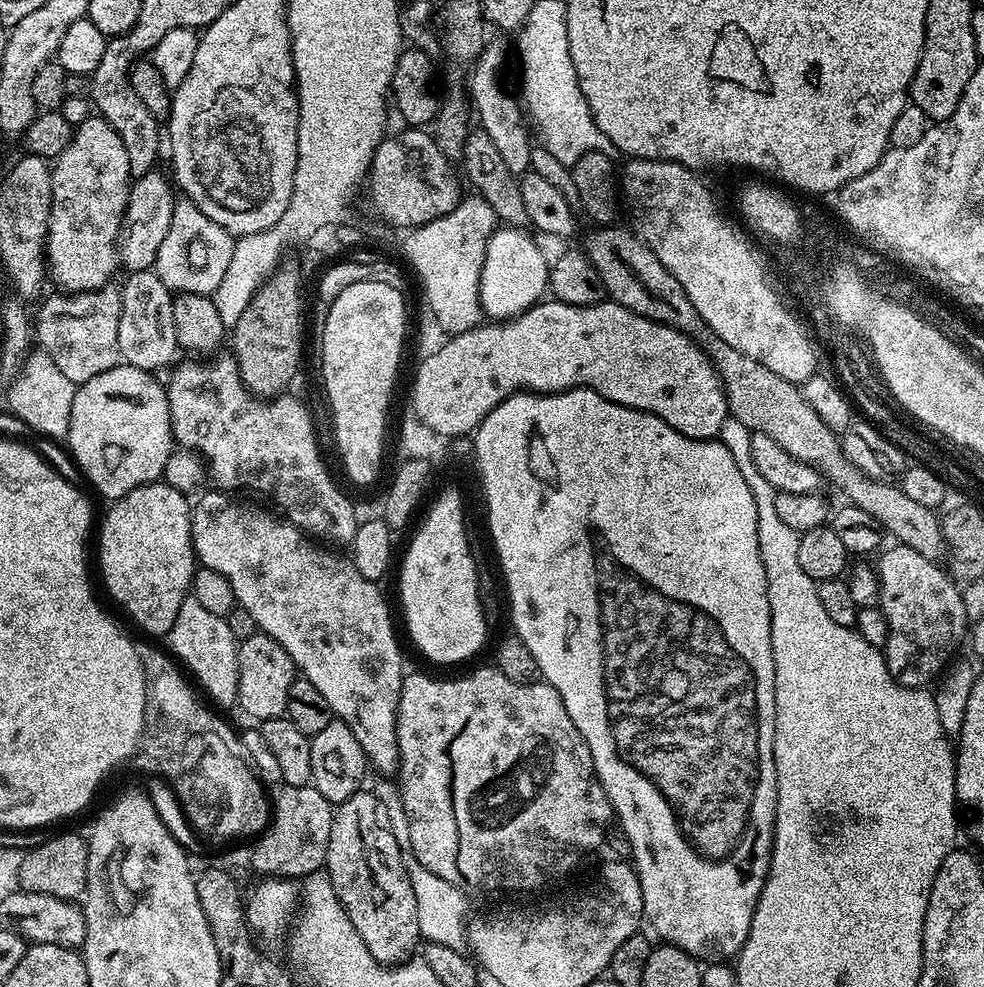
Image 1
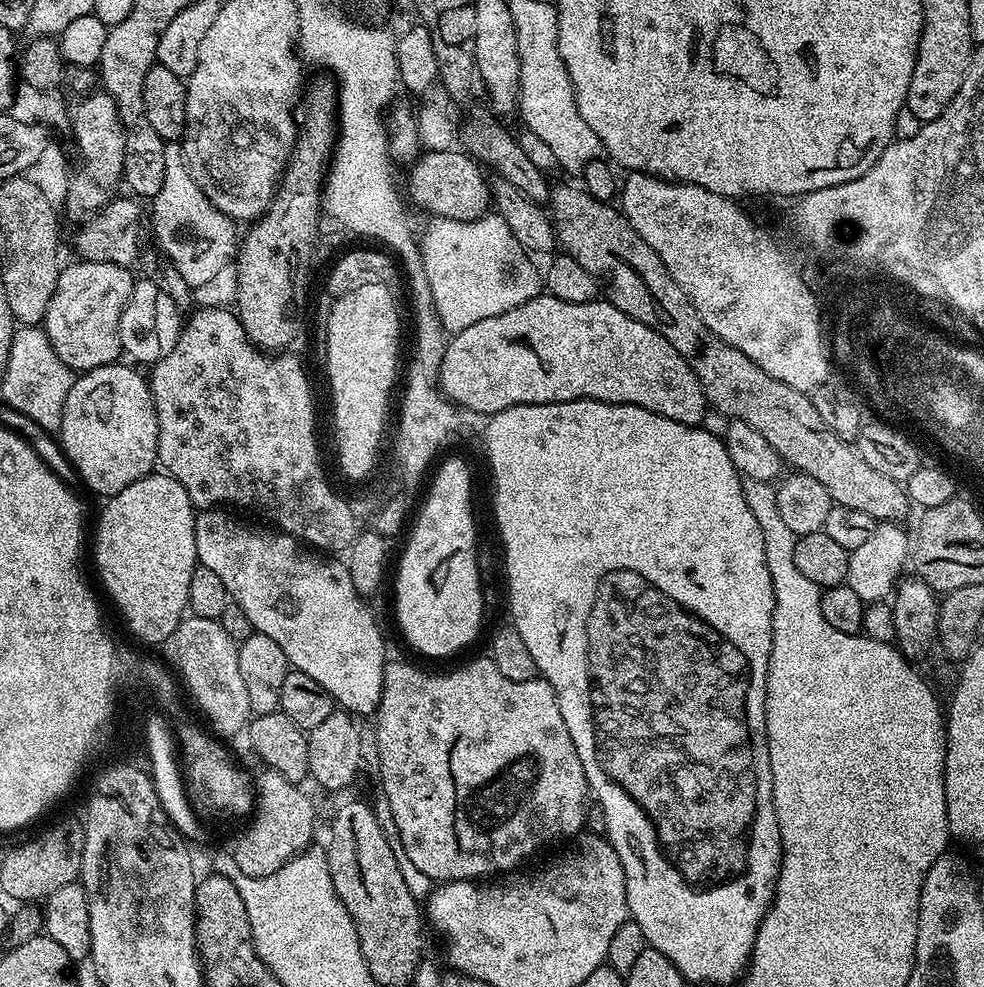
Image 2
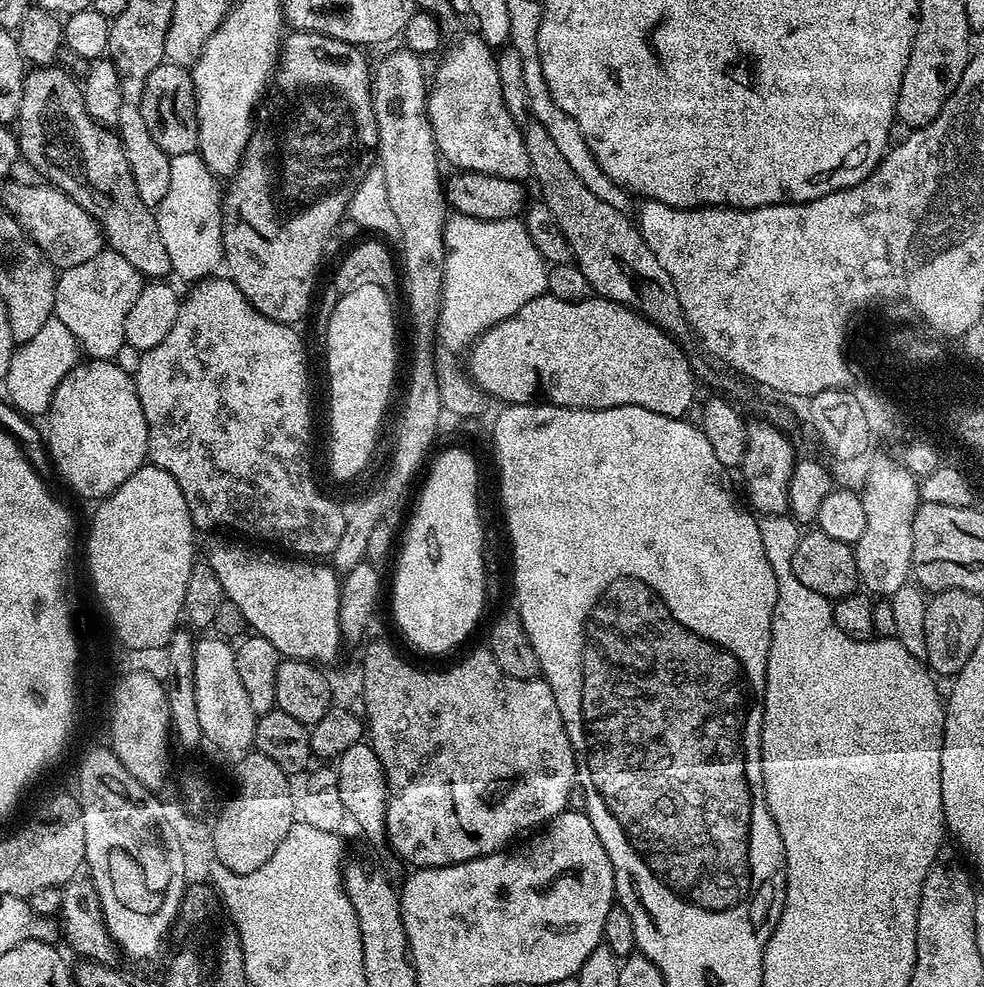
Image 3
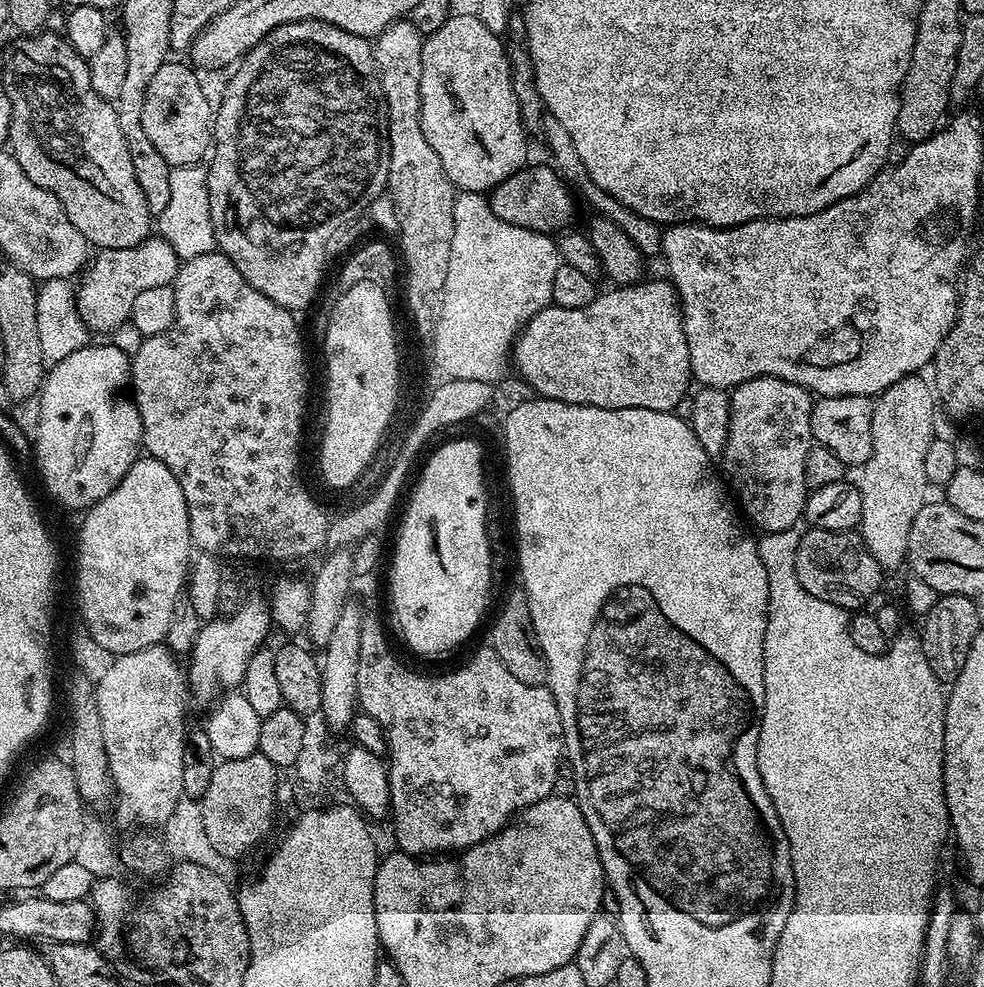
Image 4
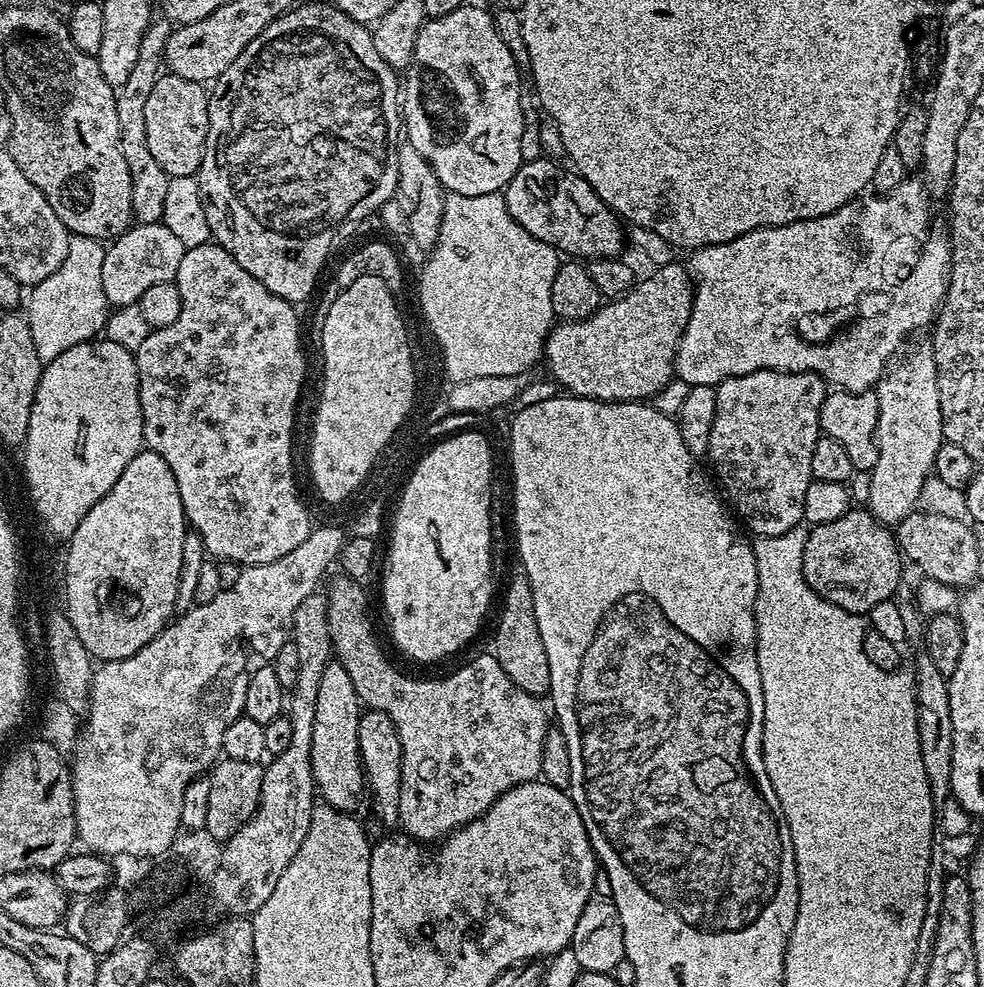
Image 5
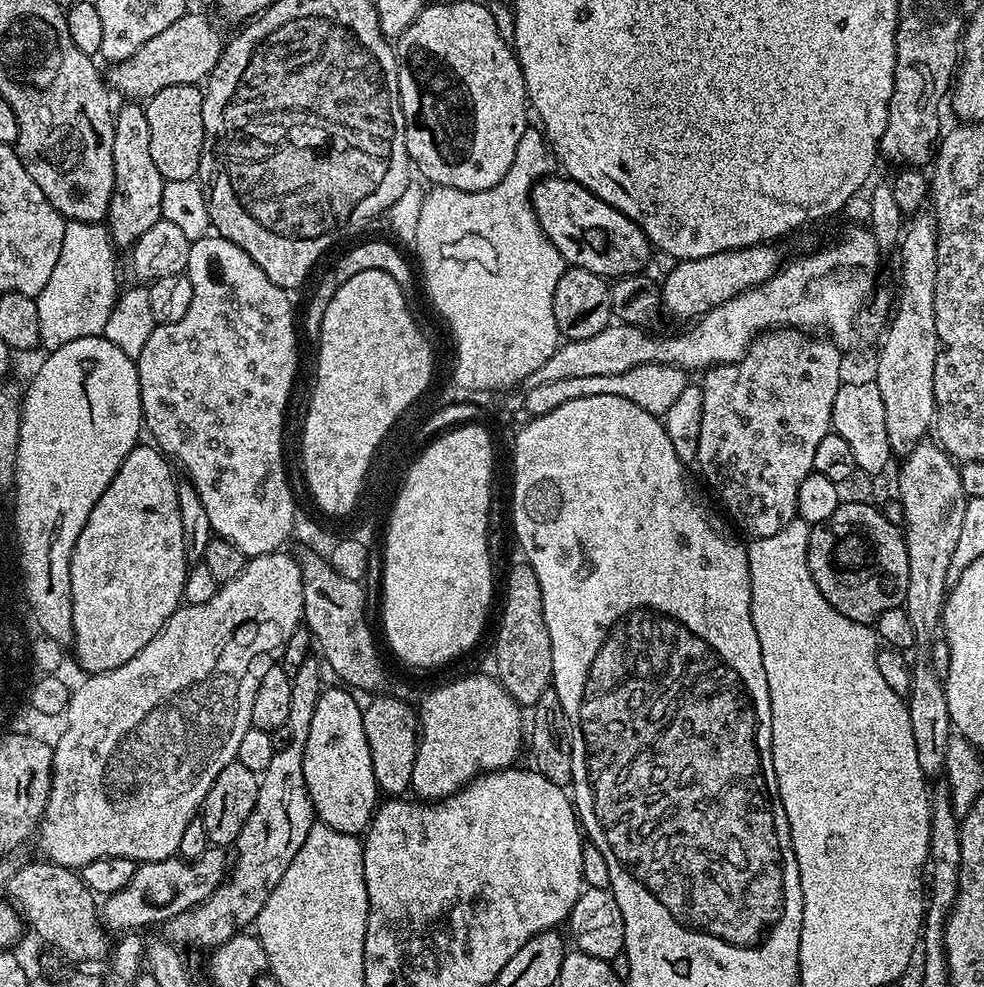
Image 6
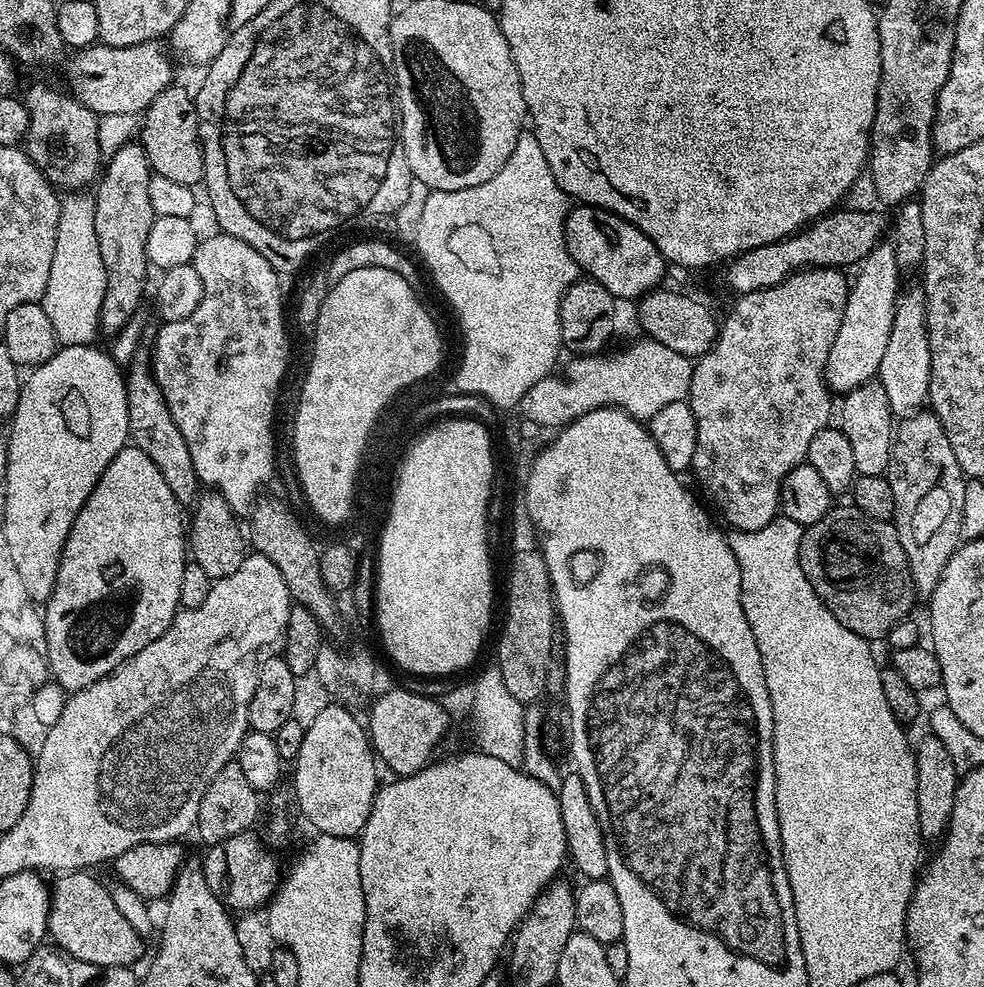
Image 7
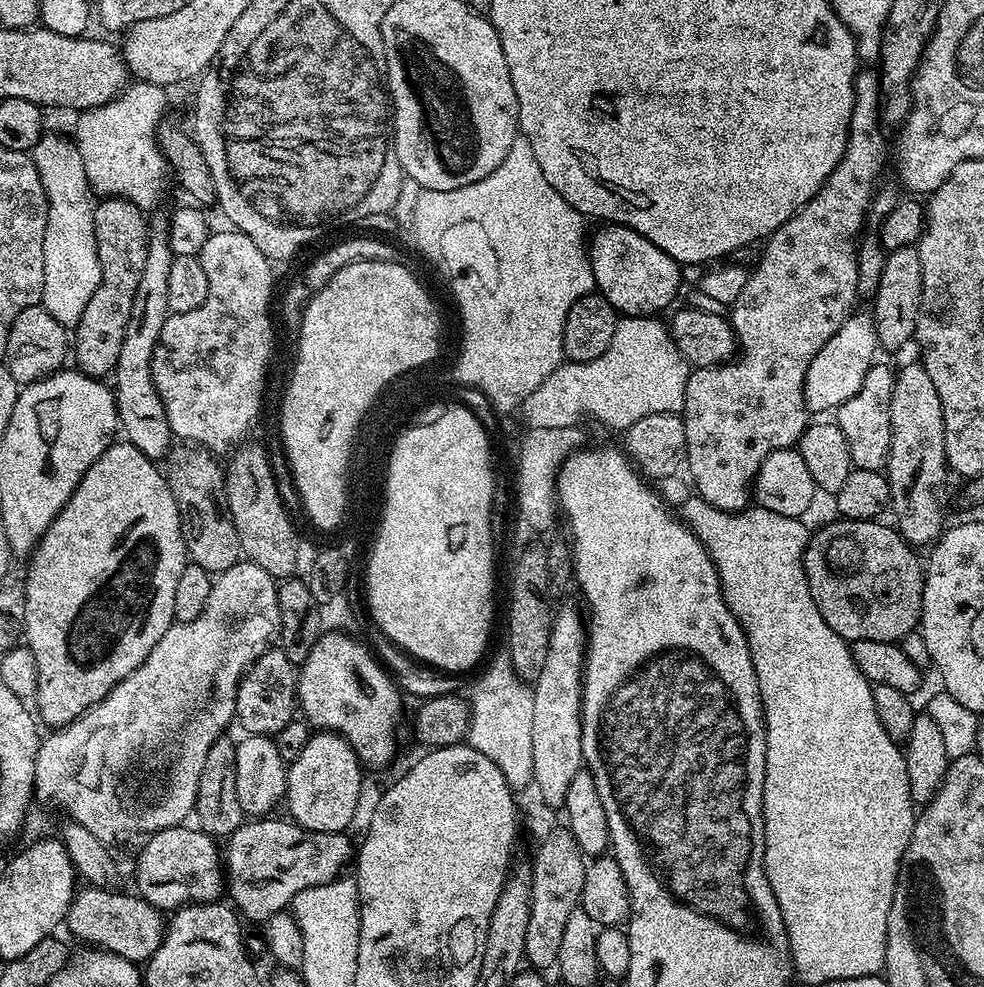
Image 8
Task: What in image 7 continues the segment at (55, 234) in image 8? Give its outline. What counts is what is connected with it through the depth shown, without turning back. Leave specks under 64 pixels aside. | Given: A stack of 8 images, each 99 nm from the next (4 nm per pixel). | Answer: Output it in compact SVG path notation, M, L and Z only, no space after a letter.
M70 192L61 199L54 262L50 262L50 282L42 301L57 341L64 346L82 346L95 341L100 329L102 298L106 298L106 266L102 266L98 234L94 230L96 203L84 195Z

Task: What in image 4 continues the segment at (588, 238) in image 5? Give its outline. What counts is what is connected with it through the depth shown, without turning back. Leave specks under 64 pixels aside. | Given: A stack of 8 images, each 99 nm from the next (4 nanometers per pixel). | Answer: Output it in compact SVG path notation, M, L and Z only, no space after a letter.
M536 164L533 168L531 166L520 168L497 188L491 189L488 205L494 210L494 214L498 214L498 218L502 218L502 222L549 234L559 233L571 225L568 223L576 212L576 204L572 201L573 189L555 167L545 164Z

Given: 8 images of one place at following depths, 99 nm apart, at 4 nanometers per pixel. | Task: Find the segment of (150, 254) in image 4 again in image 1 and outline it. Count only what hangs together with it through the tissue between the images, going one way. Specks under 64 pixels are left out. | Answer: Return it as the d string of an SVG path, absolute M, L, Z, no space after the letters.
M94 288L91 292L56 294L43 297L44 305L34 316L34 336L39 347L70 378L82 385L90 378L116 367L118 350L118 318L120 317L120 288Z

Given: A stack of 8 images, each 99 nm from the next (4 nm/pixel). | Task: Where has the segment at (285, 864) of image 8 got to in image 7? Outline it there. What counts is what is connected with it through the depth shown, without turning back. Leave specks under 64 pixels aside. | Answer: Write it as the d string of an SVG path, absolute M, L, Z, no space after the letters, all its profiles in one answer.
M249 830L242 834L234 834L234 838L226 838L223 844L213 844L207 849L208 853L203 853L204 861L204 877L206 878L206 886L210 886L210 890L224 901L229 909L235 910L237 913L248 912L251 908L263 909L265 905L271 901L276 895L277 888L280 887L282 879L282 871L276 865L276 856L272 852L264 849L265 841L255 836L255 831Z

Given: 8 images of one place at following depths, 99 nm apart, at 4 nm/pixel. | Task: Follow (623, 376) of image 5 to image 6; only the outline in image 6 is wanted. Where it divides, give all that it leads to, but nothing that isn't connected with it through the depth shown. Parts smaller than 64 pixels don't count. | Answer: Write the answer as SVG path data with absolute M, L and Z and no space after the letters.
M775 243L755 244L749 248L735 248L729 252L710 254L706 258L694 258L693 260L681 260L674 266L674 270L666 273L662 280L662 308L665 313L677 316L680 320L695 321L712 308L738 294L756 288L764 284L776 272L779 272L785 263L786 256L776 249Z

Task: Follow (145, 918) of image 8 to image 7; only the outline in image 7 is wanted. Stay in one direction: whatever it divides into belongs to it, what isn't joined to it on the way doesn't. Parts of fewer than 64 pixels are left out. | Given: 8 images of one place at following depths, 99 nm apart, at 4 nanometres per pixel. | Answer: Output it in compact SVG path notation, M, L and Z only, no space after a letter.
M77 870L57 875L56 885L50 888L48 902L48 936L51 943L67 956L78 958L82 962L90 962L99 968L126 968L135 965L135 960L144 952L145 937L139 936L133 926L122 918L109 889L99 884L88 870Z

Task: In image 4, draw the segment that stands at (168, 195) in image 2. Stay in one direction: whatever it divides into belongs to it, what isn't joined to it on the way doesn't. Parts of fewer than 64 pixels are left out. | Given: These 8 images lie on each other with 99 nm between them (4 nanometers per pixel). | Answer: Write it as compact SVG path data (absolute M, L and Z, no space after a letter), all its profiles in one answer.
M203 163L178 166L172 169L170 202L166 210L158 213L158 236L159 239L170 242L174 254L182 262L190 258L198 258L198 254L206 254L216 248L214 222L210 222L208 169Z

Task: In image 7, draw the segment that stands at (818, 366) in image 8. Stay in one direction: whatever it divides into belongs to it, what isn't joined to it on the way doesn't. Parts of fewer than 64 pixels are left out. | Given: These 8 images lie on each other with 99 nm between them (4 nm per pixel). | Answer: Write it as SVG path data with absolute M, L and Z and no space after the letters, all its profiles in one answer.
M883 240L876 244L874 250L860 262L857 271L859 272L856 278L853 277L849 287L842 323L824 367L824 380L836 394L856 389L879 373L900 293L902 269L897 264L896 248L891 241Z

